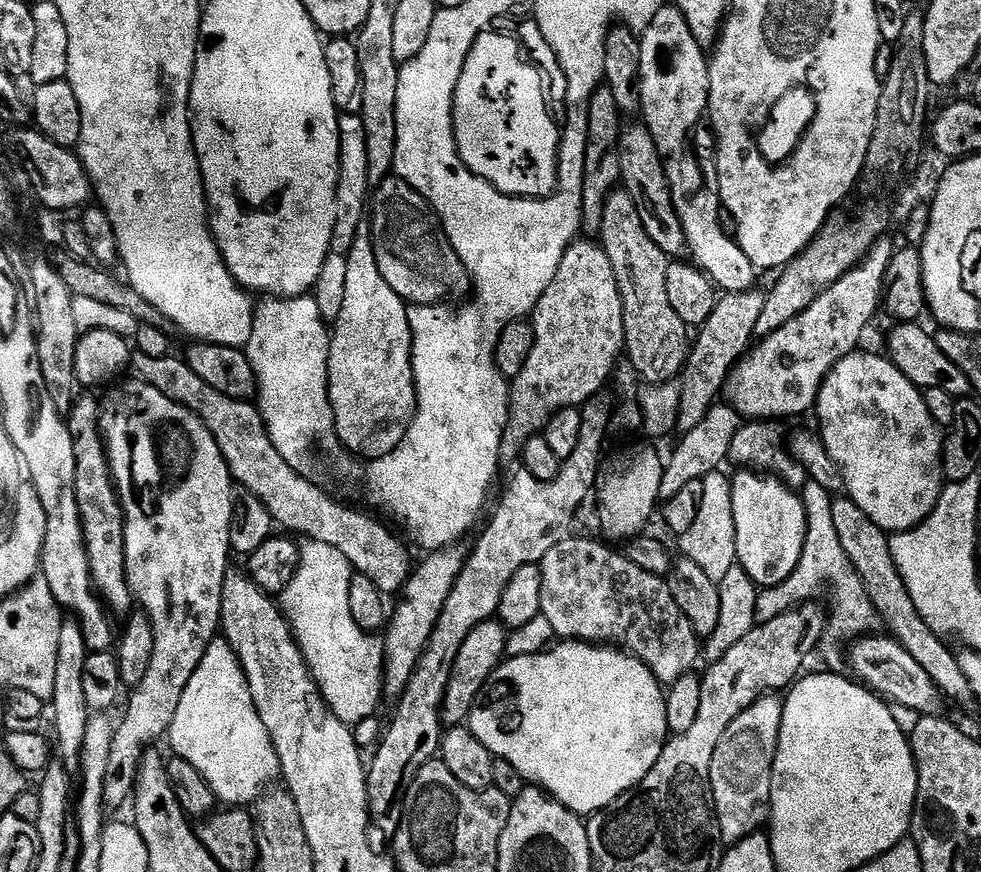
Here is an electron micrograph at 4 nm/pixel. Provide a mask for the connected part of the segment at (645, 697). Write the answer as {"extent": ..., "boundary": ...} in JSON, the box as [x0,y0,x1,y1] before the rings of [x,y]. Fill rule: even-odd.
{"extent":[466,640,670,818],"boundary":[[[564,640],[549,652],[536,652],[533,656],[516,656],[513,660],[505,659],[485,682],[471,714],[468,715],[466,726],[472,731],[474,738],[478,738],[478,742],[482,742],[482,746],[486,746],[486,750],[492,752],[495,759],[510,762],[510,766],[514,766],[514,770],[518,770],[518,774],[529,785],[543,788],[559,804],[565,804],[571,812],[575,812],[581,818],[587,818],[593,812],[601,812],[604,808],[613,807],[621,798],[627,797],[629,793],[639,788],[646,774],[650,774],[650,770],[658,762],[664,745],[670,739],[666,718],[666,692],[655,674],[637,656],[615,646],[601,646],[599,643],[583,640]]]}

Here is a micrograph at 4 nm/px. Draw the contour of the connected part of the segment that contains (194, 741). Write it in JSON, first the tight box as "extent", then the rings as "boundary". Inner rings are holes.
{"extent":[166,638,282,806],"boundary":[[[223,638],[212,641],[200,669],[194,670],[182,702],[178,702],[166,740],[172,743],[171,751],[175,755],[190,762],[206,778],[217,801],[224,806],[251,805],[282,772],[266,726],[262,726],[252,695],[248,693],[248,679],[240,669],[236,651]]]}

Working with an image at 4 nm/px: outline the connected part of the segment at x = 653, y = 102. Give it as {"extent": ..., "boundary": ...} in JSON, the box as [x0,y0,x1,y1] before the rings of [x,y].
{"extent":[639,6,735,272],"boundary":[[[665,6],[658,10],[650,26],[643,29],[640,36],[639,76],[641,113],[644,123],[651,130],[651,136],[658,146],[659,154],[664,160],[665,172],[672,187],[672,197],[676,206],[679,221],[682,222],[684,237],[688,242],[687,249],[692,252],[693,261],[702,272],[708,272],[708,264],[704,264],[704,248],[708,244],[730,244],[735,240],[729,233],[724,232],[720,224],[722,205],[720,188],[717,186],[715,173],[700,174],[694,154],[688,148],[688,140],[692,130],[707,111],[709,94],[709,61],[700,43],[694,38],[686,18],[675,6]]]}

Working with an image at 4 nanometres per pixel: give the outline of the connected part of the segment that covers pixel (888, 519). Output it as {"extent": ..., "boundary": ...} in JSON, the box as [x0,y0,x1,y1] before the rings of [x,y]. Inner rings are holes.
{"extent":[814,351,946,533],"boundary":[[[854,351],[846,358],[839,360],[824,380],[824,385],[820,388],[814,409],[814,416],[820,419],[818,436],[823,441],[829,458],[836,464],[837,470],[845,480],[845,493],[848,499],[856,503],[858,510],[862,510],[862,514],[866,514],[866,518],[870,518],[870,522],[874,522],[886,533],[909,532],[911,528],[917,528],[932,513],[940,497],[940,491],[944,489],[946,483],[944,474],[945,461],[942,459],[945,455],[942,428],[941,425],[934,422],[934,418],[924,401],[924,392],[917,388],[914,382],[910,382],[910,378],[906,378],[906,374],[902,374],[902,370],[898,370],[898,366],[894,366],[887,355],[880,354],[880,356],[875,356],[872,352],[864,351]]]}

